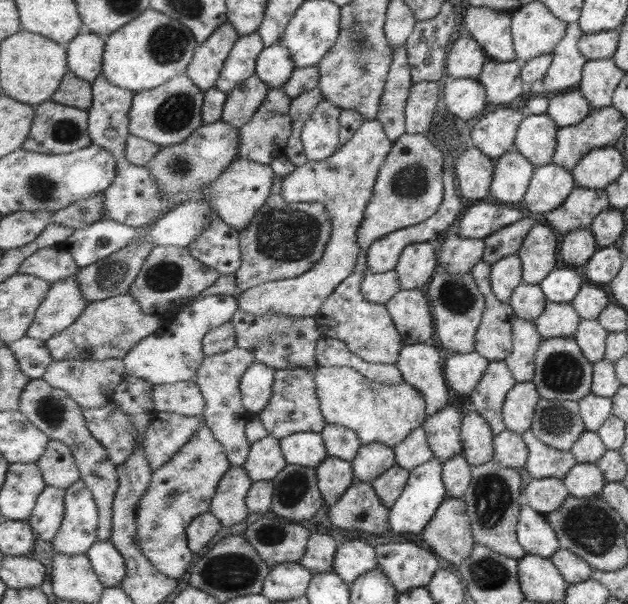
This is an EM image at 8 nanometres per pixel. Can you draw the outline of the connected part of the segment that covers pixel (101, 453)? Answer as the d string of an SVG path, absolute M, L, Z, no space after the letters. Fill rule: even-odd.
M43 378L32 379L21 396L19 410L40 429L49 435L50 439L65 442L73 451L81 479L92 491L94 501L99 508L99 527L97 538L109 540L113 537L113 506L120 486L117 463L109 457L109 450L90 432L86 426L84 408L81 407L65 390L52 386Z

